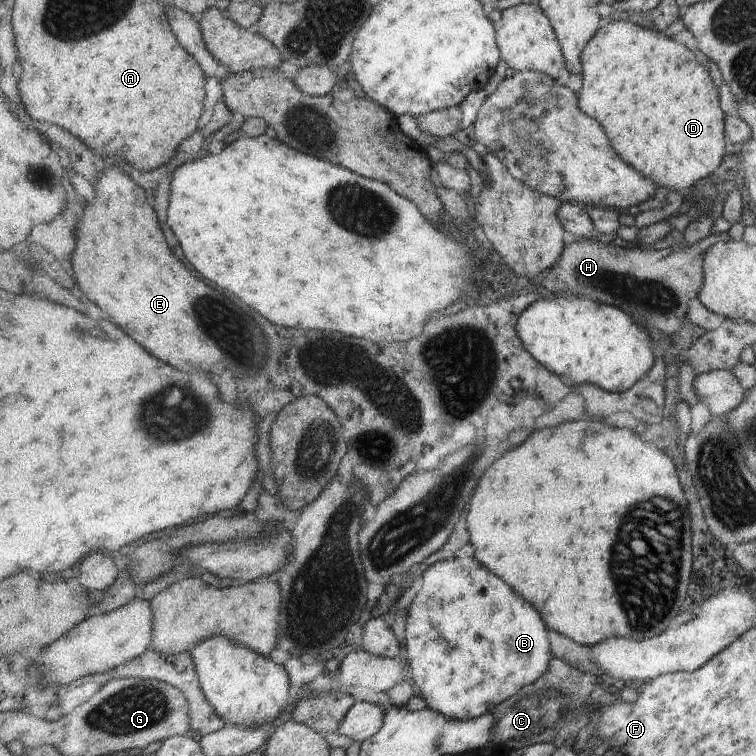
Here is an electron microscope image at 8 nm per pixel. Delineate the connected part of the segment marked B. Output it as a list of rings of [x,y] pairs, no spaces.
[[[475,557],[448,558],[426,569],[422,574],[422,587],[417,592],[408,609],[405,645],[411,668],[411,681],[421,691],[420,696],[426,701],[427,706],[440,712],[445,718],[449,718],[449,720],[467,720],[468,718],[480,716],[485,712],[495,710],[499,704],[503,704],[503,702],[515,696],[520,689],[530,685],[539,679],[540,676],[545,676],[547,670],[549,670],[549,664],[555,658],[555,653],[552,650],[552,642],[549,644],[549,638],[547,638],[547,628],[545,628],[541,616],[537,614],[537,610],[521,594],[517,594],[503,578],[495,576],[487,566],[483,566],[481,562],[477,562]]]

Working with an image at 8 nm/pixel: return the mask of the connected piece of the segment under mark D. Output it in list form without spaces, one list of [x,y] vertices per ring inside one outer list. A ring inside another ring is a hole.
[[[616,20],[588,40],[580,65],[582,84],[577,102],[581,112],[605,124],[605,132],[613,136],[613,148],[625,156],[624,163],[629,160],[633,168],[641,168],[641,174],[665,192],[689,189],[697,180],[718,172],[729,150],[723,132],[723,112],[719,108],[718,90],[709,72],[697,64],[692,50],[662,33],[649,32],[628,20]]]

